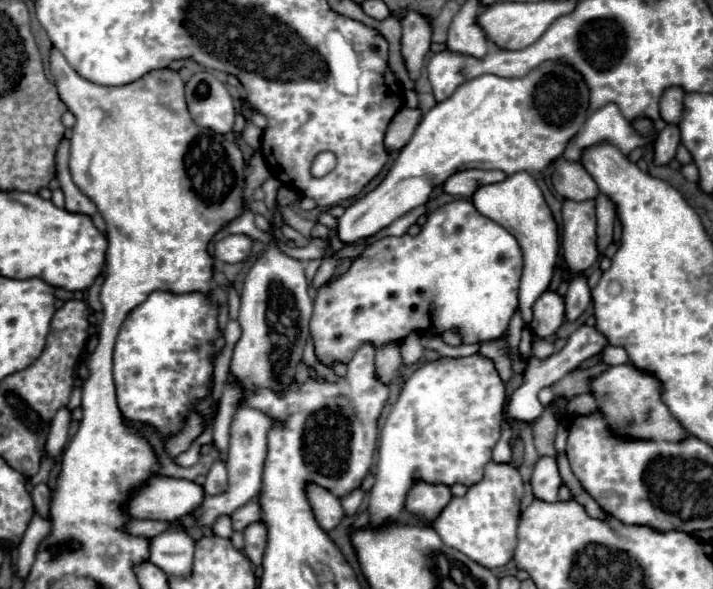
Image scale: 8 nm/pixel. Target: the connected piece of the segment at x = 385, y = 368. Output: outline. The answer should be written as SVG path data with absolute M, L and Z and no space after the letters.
M389 343L375 351L375 375L381 383L389 385L401 367L399 343Z

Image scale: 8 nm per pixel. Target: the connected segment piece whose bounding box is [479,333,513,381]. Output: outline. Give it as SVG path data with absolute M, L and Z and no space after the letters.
M503 333L499 339L491 339L491 341L485 341L481 343L479 347L479 355L481 357L487 357L495 363L495 369L499 373L499 377L503 381L509 381L511 375L513 375L513 361L509 357L509 341L507 341L507 333Z

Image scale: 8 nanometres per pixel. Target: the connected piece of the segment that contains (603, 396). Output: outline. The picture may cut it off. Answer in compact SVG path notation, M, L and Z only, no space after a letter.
M631 363L609 367L603 375L591 381L593 397L599 403L599 411L609 419L611 429L621 437L631 439L665 439L665 441L679 441L685 437L685 429L681 423L669 413L663 405L659 391L661 385L655 377L637 371Z

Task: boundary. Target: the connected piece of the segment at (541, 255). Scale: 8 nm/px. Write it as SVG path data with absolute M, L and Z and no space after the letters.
M521 171L517 175L509 175L501 183L491 183L485 187L477 187L473 193L473 205L481 215L493 219L501 227L505 227L519 243L523 251L523 277L519 287L519 307L523 313L525 323L531 321L531 307L535 299L547 291L549 281L553 277L553 267L559 255L559 235L557 235L557 223L541 195L541 189L533 175Z

